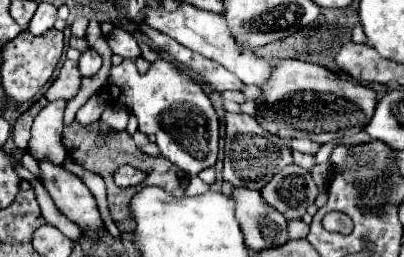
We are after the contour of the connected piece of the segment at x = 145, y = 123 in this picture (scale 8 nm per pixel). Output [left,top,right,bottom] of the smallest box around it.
[105,59,219,175]

